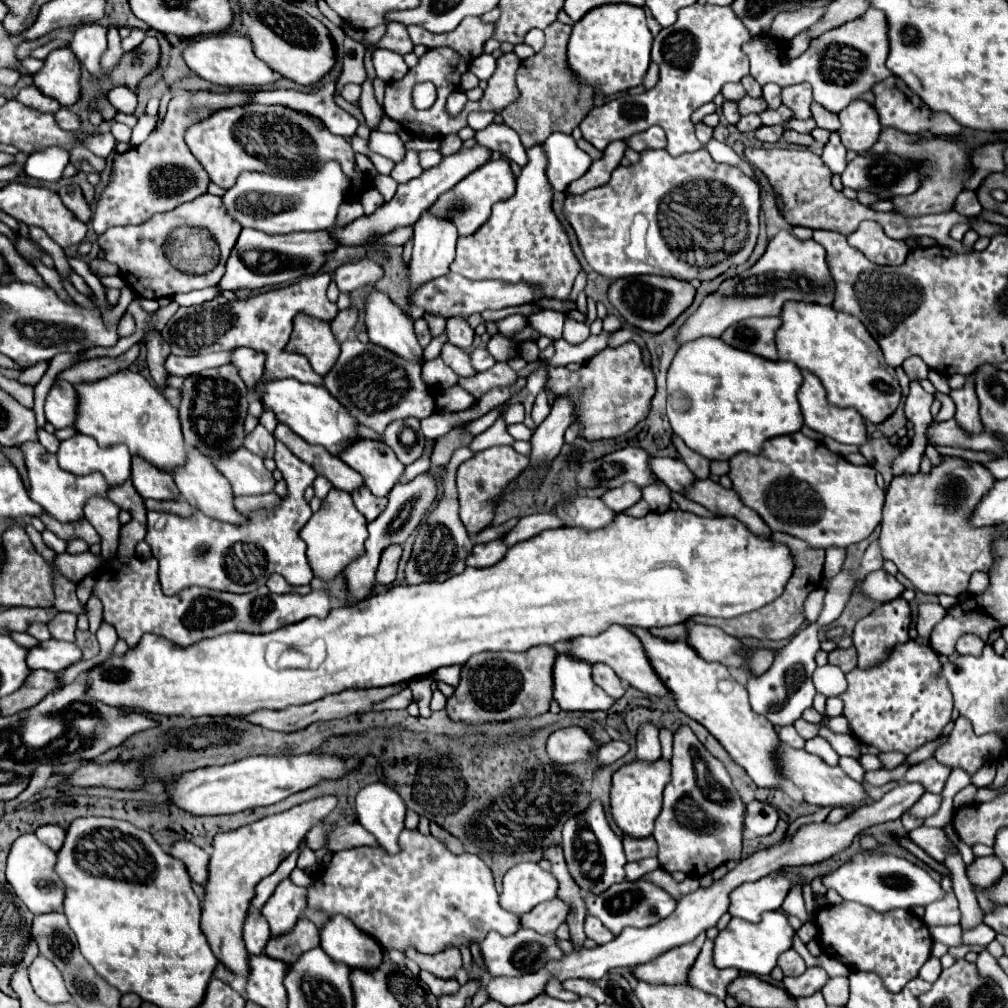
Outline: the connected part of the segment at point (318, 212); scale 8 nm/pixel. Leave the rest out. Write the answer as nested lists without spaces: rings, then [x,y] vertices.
[[[326,162],[310,176],[272,176],[264,172],[244,172],[236,184],[224,194],[224,206],[242,228],[256,228],[266,234],[290,234],[290,232],[314,232],[330,230],[336,222],[344,194],[348,192],[348,176],[344,176],[340,164]]]

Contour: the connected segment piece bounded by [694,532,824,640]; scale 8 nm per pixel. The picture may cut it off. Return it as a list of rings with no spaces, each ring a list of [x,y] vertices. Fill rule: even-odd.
[[[772,534],[774,540],[780,540],[784,544],[790,546],[794,558],[796,558],[796,570],[792,574],[792,578],[788,580],[784,594],[780,598],[776,598],[774,602],[770,602],[768,606],[754,610],[750,614],[744,616],[736,616],[736,618],[708,618],[708,616],[696,616],[694,620],[698,620],[700,624],[708,624],[708,626],[718,626],[724,632],[742,638],[742,636],[752,636],[756,640],[782,640],[782,638],[790,638],[798,632],[798,628],[804,622],[804,600],[806,596],[822,586],[822,570],[824,570],[824,550],[822,548],[812,548],[810,544],[804,544],[804,540],[796,540],[794,536],[788,534]]]

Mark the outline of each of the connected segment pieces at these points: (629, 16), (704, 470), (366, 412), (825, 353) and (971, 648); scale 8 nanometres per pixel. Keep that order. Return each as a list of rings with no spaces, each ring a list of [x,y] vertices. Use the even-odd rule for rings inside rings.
[[[606,4],[590,10],[574,24],[568,40],[566,62],[578,82],[588,84],[594,90],[594,96],[612,96],[642,84],[650,66],[650,50],[652,34],[646,26],[644,10],[628,4]]]
[[[676,434],[673,436],[673,442],[680,458],[685,464],[688,464],[688,468],[690,468],[697,479],[706,479],[710,476],[709,459],[689,449]]]
[[[356,338],[344,340],[342,342],[342,352],[338,362],[332,366],[332,370],[324,376],[324,388],[348,410],[352,412],[352,416],[356,418],[358,424],[372,428],[374,432],[382,434],[384,428],[392,422],[392,420],[406,420],[406,418],[428,418],[430,414],[436,412],[436,402],[434,402],[434,392],[430,390],[430,386],[422,380],[422,362],[406,362],[404,358],[392,354],[390,350],[376,346],[372,342],[362,344]]]
[[[786,302],[780,318],[782,326],[776,332],[780,360],[790,360],[798,368],[814,372],[822,380],[832,404],[854,408],[872,424],[882,424],[896,412],[902,400],[898,376],[884,364],[880,346],[856,316],[830,306]]]
[[[964,634],[958,642],[956,642],[956,652],[958,654],[972,654],[972,656],[980,656],[984,648],[984,642],[974,636],[974,634]]]

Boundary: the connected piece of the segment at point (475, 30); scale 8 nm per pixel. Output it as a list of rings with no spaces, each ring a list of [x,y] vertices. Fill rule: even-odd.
[[[466,18],[454,32],[446,34],[432,34],[418,26],[408,26],[408,34],[414,44],[422,44],[428,50],[434,46],[448,46],[460,54],[462,60],[472,62],[480,56],[480,28],[484,28],[484,20],[480,18]]]

